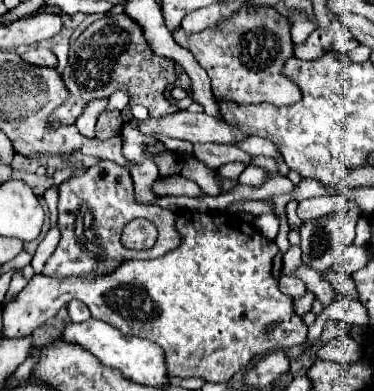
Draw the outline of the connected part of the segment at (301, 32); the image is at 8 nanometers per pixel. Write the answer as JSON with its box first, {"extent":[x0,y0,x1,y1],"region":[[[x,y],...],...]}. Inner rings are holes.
{"extent":[290,16,314,44],"region":[[[306,16],[290,18],[290,22],[292,22],[292,42],[294,44],[302,44],[302,40],[306,40],[310,32],[314,30],[314,24]]]}

